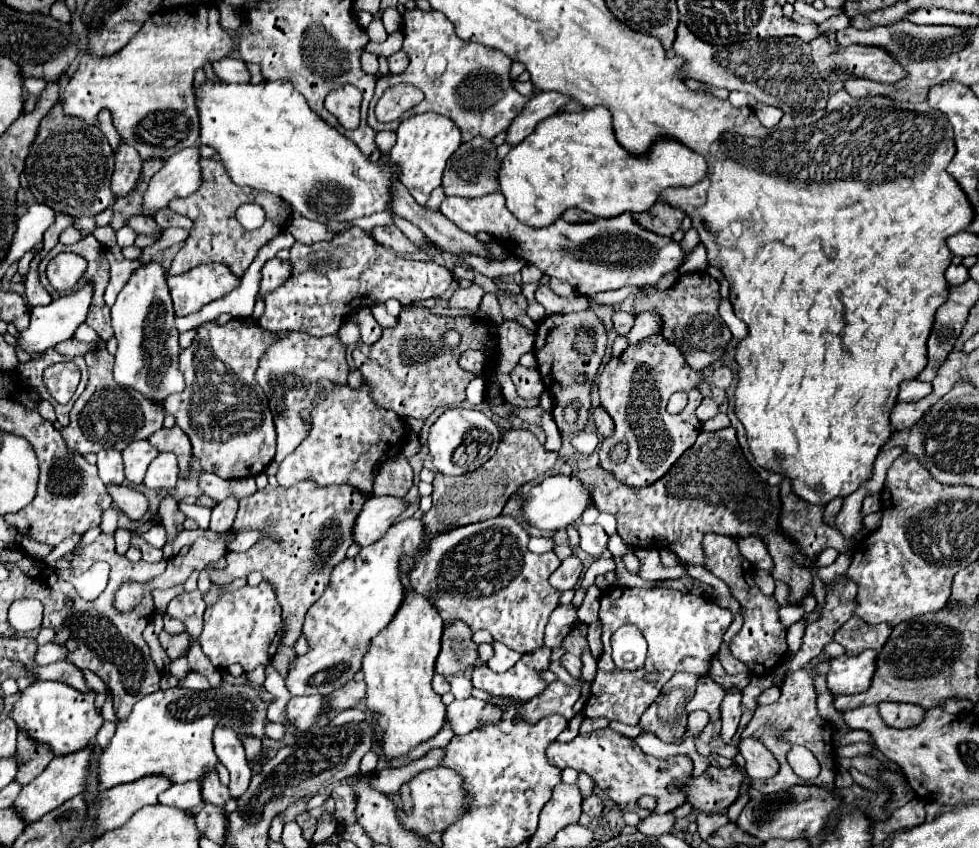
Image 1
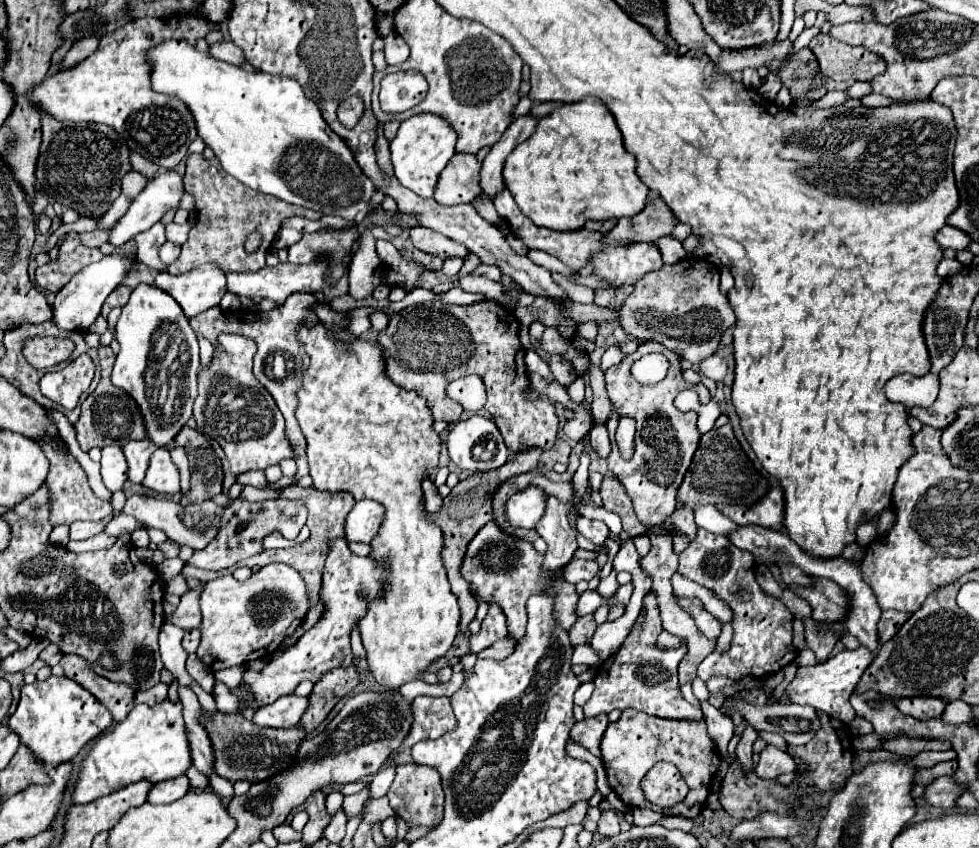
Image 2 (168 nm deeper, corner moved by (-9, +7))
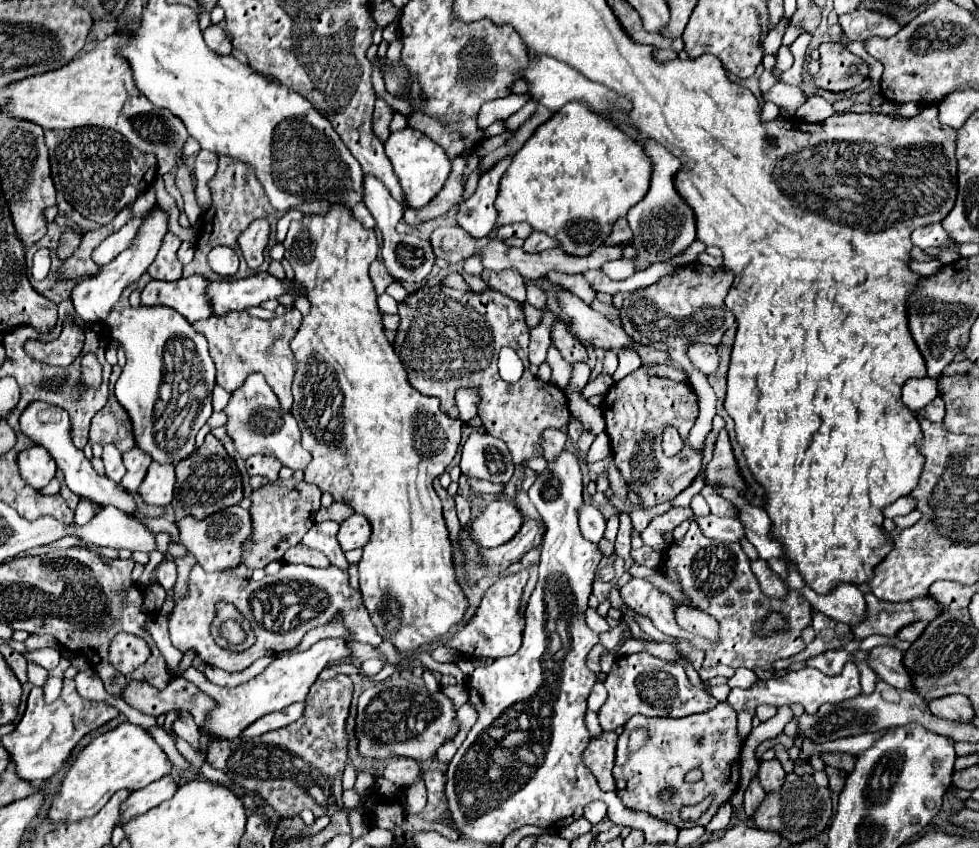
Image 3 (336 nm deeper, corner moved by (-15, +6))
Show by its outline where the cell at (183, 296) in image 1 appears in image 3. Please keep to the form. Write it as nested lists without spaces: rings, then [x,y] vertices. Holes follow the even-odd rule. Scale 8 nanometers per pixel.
[[[203,275],[183,277],[173,283],[149,281],[141,291],[141,305],[167,305],[179,311],[189,323],[211,317],[211,307],[207,305],[207,285],[211,281]]]

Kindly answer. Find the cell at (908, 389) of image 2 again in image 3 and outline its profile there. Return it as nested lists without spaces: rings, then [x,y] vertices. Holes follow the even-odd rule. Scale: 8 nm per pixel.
[[[913,377],[911,381],[907,381],[903,385],[901,401],[903,401],[903,405],[907,405],[907,409],[917,411],[917,409],[929,405],[937,395],[939,395],[937,379],[933,379],[933,377],[923,377],[923,379]]]

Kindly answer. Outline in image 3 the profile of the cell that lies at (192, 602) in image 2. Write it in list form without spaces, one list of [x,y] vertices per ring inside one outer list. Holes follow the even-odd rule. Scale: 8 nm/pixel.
[[[239,505],[221,509],[219,513],[213,513],[205,519],[195,517],[183,517],[181,521],[175,521],[179,529],[179,541],[187,547],[189,553],[195,555],[197,563],[207,569],[207,573],[223,571],[225,567],[237,567],[241,561],[241,543],[251,535],[251,517],[247,509],[241,509]]]

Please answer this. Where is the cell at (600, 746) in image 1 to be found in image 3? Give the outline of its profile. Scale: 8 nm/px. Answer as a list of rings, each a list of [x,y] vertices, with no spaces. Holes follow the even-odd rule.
[[[719,703],[717,707],[689,715],[685,719],[649,719],[643,715],[631,717],[623,725],[623,733],[617,739],[617,751],[615,751],[615,783],[617,783],[617,795],[621,801],[635,811],[647,811],[657,819],[669,821],[675,827],[695,827],[695,825],[707,825],[711,817],[717,813],[719,805],[725,803],[739,787],[739,753],[741,753],[741,741],[737,737],[737,725],[735,725],[735,711],[727,703]],[[635,729],[647,729],[649,739],[643,747],[631,749],[629,737]],[[691,769],[701,769],[703,777],[697,783],[687,783],[685,775]],[[665,787],[673,787],[675,795],[671,803],[659,801],[659,791]],[[707,795],[713,795],[713,803],[707,809],[707,813],[697,821],[683,821],[679,817],[679,809],[683,805],[697,805]]]

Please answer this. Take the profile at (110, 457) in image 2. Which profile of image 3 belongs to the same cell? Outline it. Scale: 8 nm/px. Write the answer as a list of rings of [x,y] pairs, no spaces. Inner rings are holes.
[[[105,445],[103,447],[103,463],[105,463],[107,477],[113,479],[115,483],[119,483],[123,479],[123,473],[127,473],[127,469],[123,469],[121,453],[115,449],[115,445]]]

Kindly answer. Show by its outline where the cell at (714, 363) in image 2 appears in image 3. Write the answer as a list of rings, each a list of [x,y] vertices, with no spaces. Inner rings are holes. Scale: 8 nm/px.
[[[695,343],[689,347],[687,353],[689,353],[689,359],[695,365],[695,369],[699,369],[703,375],[711,375],[717,371],[717,367],[719,367],[717,347]]]

